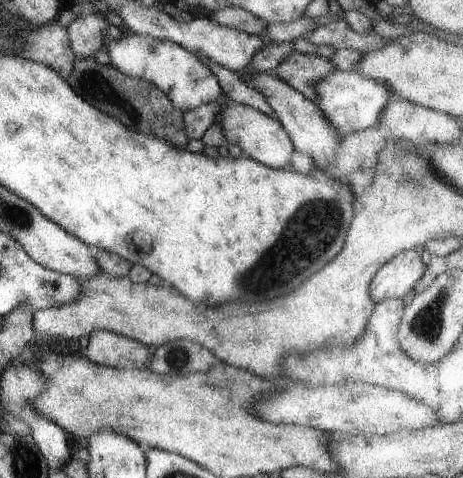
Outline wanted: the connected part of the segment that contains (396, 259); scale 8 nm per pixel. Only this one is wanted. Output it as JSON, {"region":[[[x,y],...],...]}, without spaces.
{"region":[[[420,248],[406,249],[390,258],[387,263],[384,263],[379,268],[379,271],[374,274],[372,280],[369,282],[370,300],[374,304],[386,299],[402,299],[408,292],[414,289],[414,284],[418,282],[426,269],[426,265],[420,257],[420,251]]]}

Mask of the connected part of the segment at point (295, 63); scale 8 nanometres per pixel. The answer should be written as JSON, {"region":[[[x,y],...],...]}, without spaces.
{"region":[[[292,51],[275,69],[279,79],[301,92],[310,102],[315,99],[313,86],[318,80],[336,71],[328,57],[305,55],[298,51]]]}

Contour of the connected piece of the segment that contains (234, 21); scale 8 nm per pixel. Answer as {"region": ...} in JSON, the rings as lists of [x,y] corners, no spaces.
{"region":[[[227,6],[222,10],[213,12],[209,18],[222,26],[258,36],[269,25],[263,18],[254,16],[254,14],[248,12],[246,9],[235,6]]]}

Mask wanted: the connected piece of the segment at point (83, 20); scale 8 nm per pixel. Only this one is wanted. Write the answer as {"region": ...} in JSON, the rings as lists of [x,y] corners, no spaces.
{"region":[[[90,7],[80,14],[72,24],[66,27],[69,34],[70,48],[76,57],[94,57],[94,54],[104,48],[106,41],[104,29],[109,25],[102,14]]]}

